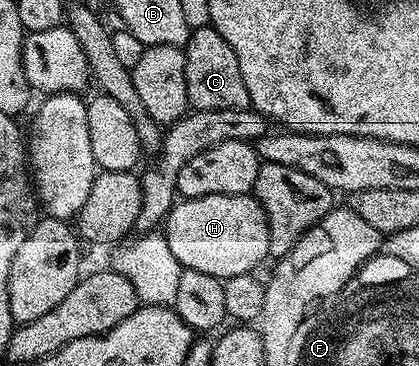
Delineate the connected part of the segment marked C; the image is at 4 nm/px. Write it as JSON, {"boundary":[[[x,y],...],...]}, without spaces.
{"boundary":[[[210,25],[195,28],[184,44],[186,57],[186,93],[189,108],[205,111],[206,109],[242,109],[249,106],[246,93],[246,81],[242,81],[242,69],[238,69],[238,57],[234,57],[234,49],[226,45],[226,41]]]}

